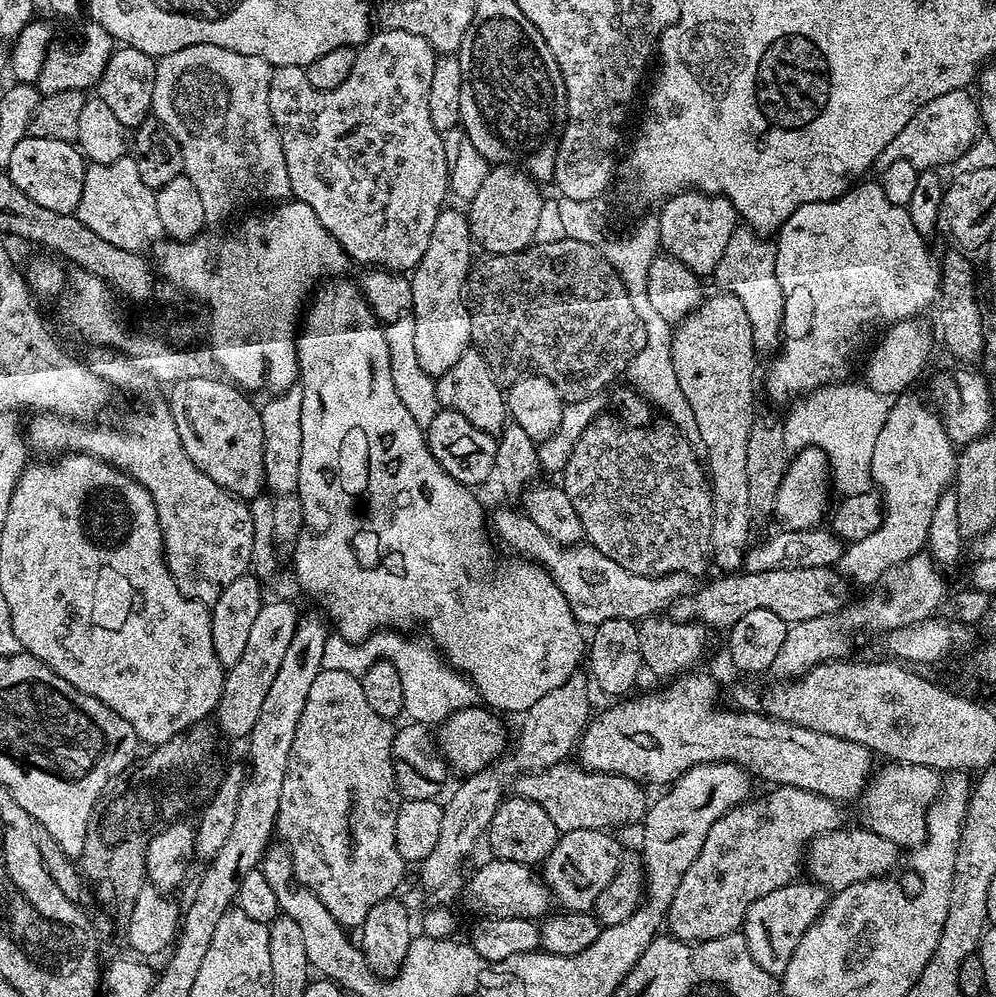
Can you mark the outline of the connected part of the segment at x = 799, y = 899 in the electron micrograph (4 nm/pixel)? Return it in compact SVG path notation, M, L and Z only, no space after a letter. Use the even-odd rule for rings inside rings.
M793 882L778 890L770 890L770 894L758 898L758 902L746 910L742 925L746 946L750 946L750 958L754 958L754 962L758 962L766 974L777 978L783 977L786 966L790 966L790 954L794 954L794 946L802 942L802 934L810 930L830 899L829 893L815 883L800 883Z

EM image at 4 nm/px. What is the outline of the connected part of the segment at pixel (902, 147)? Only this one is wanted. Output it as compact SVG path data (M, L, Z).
M956 89L920 107L906 122L901 133L890 142L894 146L894 162L910 162L920 172L953 165L980 132L979 107L975 97L969 94L967 89Z

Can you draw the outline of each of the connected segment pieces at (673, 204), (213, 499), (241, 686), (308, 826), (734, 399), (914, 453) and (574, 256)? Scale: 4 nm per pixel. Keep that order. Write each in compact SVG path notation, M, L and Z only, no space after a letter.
M686 191L669 196L663 201L664 209L658 212L660 218L660 247L682 266L701 278L711 277L718 262L722 262L722 253L730 234L738 227L738 217L734 206L724 196L709 196L706 192Z
M163 395L146 397L144 405L130 413L121 428L100 423L36 414L29 424L27 421L26 443L33 453L45 452L48 458L69 452L98 456L133 476L148 491L158 510L164 555L178 590L210 606L234 578L252 568L254 523L249 505L190 462Z
M268 602L258 610L258 618L254 620L254 627L246 641L246 651L232 668L227 669L224 689L220 701L216 703L214 720L220 723L219 731L224 731L230 739L246 738L254 730L266 690L270 690L270 682L274 682L274 674L278 674L282 654L286 654L286 646L290 646L290 638L294 638L297 623L298 615L288 604Z
M323 669L310 686L302 718L298 718L298 730L294 730L286 776L282 778L282 798L276 819L279 839L290 850L301 884L318 894L322 906L348 930L359 929L366 914L378 902L389 899L404 880L406 862L398 854L396 841L402 797L396 789L392 765L393 731L393 721L382 718L366 702L361 677L346 670Z
M730 292L709 295L679 324L672 333L672 356L678 386L694 410L701 435L702 452L706 457L706 475L712 489L712 559L724 574L735 574L744 568L744 555L750 548L754 511L750 504L746 478L746 446L750 430L758 417L756 411L756 359L758 353L752 338L752 323L742 310L742 302Z
M912 395L895 397L874 445L868 471L871 483L882 493L883 516L878 530L861 541L851 541L840 558L839 571L853 585L879 585L886 570L925 551L934 508L956 475L958 452L955 447L952 449L943 419L931 407L924 408L923 402Z
M565 238L548 240L545 244L535 242L528 248L516 253L502 253L500 255L485 255L485 260L475 265L468 274L468 286L466 299L468 301L468 313L472 316L472 344L484 355L490 366L490 374L501 386L511 386L521 380L523 376L544 376L558 390L561 400L565 404L579 402L584 398L590 398L592 394L598 394L608 388L616 379L623 377L632 363L632 359L646 346L646 329L638 318L632 302L626 299L624 283L618 271L611 262L603 256L601 249L595 243L572 241Z

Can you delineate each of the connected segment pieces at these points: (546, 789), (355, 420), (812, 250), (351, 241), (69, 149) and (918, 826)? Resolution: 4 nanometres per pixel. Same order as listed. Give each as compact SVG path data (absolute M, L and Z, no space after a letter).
M560 761L537 772L521 773L517 777L515 795L542 806L562 834L580 829L608 830L629 821L639 823L647 811L648 797L643 785L621 775L590 772L569 761Z
M332 278L332 279L329 279L329 280L328 280L328 281L327 281L327 282L324 282L324 283L321 283L321 284L320 284L320 285L319 285L319 287L317 287L317 288L316 288L316 289L315 289L315 292L314 292L314 295L313 295L313 296L312 296L312 297L311 297L311 300L310 300L310 303L309 303L309 304L308 304L308 305L307 305L307 308L306 308L306 311L305 311L305 312L304 312L304 313L303 313L303 316L302 316L302 327L301 327L301 328L300 328L300 329L299 329L299 332L298 332L298 335L297 335L297 338L296 338L296 357L297 357L297 358L298 358L298 362L299 362L299 363L300 363L300 374L299 374L299 377L298 377L298 383L299 383L299 384L300 384L300 385L301 385L301 386L302 386L302 456L301 456L301 466L300 466L300 468L299 468L299 475L298 475L298 484L297 484L297 488L296 488L296 492L297 492L297 493L298 493L298 495L299 495L299 497L300 497L300 501L301 501L301 502L302 502L302 510L303 510L303 511L304 511L304 530L303 530L303 532L301 532L301 533L300 533L300 535L299 535L299 536L297 536L297 537L296 537L296 543L295 543L295 545L294 545L294 551L296 551L296 576L297 576L297 577L296 577L296 576L295 576L295 579L296 579L296 580L297 580L297 581L298 581L298 584L299 584L299 580L298 580L298 579L300 579L300 584L301 584L301 586L302 586L302 587L304 587L304 588L305 588L305 590L306 590L306 591L308 591L308 592L309 592L309 594L310 594L310 595L312 595L312 596L313 596L313 598L314 598L314 599L316 599L316 600L317 600L317 602L318 602L318 603L320 603L320 604L321 604L321 606L322 606L322 607L324 607L324 608L325 608L325 610L324 610L324 609L323 609L323 611L324 611L324 612L325 612L325 613L326 613L326 616L327 616L327 619L328 619L328 620L329 620L329 621L331 621L331 623L332 623L332 624L333 624L333 625L334 625L334 628L335 628L335 624L334 624L334 623L336 623L336 628L335 628L335 631L336 631L336 632L337 632L337 633L339 633L339 635L341 635L341 636L343 636L343 637L344 637L344 638L345 638L345 639L347 639L347 640L348 640L348 641L351 641L351 642L363 642L363 641L365 641L365 640L367 640L367 639L368 639L368 637L369 637L369 636L371 636L371 635L373 635L373 633L375 633L375 632L376 632L376 630L377 630L377 629L391 629L391 628L393 628L393 629L397 629L397 630L404 630L404 629L407 629L407 628L406 628L406 626L407 626L407 624L424 624L424 628L425 628L425 630L426 630L426 631L428 631L428 632L429 632L429 634L430 634L430 635L432 635L432 636L433 636L433 638L434 638L434 639L436 639L436 640L434 640L434 639L432 639L432 640L433 640L433 641L434 641L434 644L435 644L435 647L436 647L436 648L437 648L437 649L438 649L438 651L439 651L439 653L440 653L440 655L441 655L441 656L442 656L442 657L443 657L443 658L444 658L444 660L445 660L445 661L447 661L447 663L448 663L448 664L450 664L450 665L451 665L451 666L452 666L452 668L454 668L454 669L456 669L456 671L457 671L457 672L459 672L459 673L463 673L463 674L464 674L464 676L466 676L466 677L467 677L467 678L468 678L468 680L470 680L470 681L471 681L471 684L472 684L472 685L473 685L473 687L475 687L475 688L476 688L476 691L477 691L477 693L478 693L478 696L479 696L479 699L480 699L480 700L481 700L481 701L483 701L483 703L484 703L484 704L485 704L485 705L488 705L488 706L489 706L489 707L490 707L490 708L491 708L491 709L494 709L494 710L497 710L497 711L498 711L498 712L499 712L499 713L502 713L502 714L505 714L505 713L504 713L504 712L517 712L517 714L523 714L523 713L526 713L526 712L528 712L528 711L529 711L529 710L530 710L530 706L534 706L534 702L538 702L538 698L542 698L542 697L544 697L544 695L545 695L545 694L550 694L550 690L558 690L558 689L559 689L559 688L561 688L561 686L563 686L563 684L564 684L564 683L566 683L566 682L567 682L567 681L568 681L568 679L569 679L569 678L571 678L571 676L573 676L573 675L574 675L574 673L576 673L576 672L577 672L577 671L578 671L578 669L579 669L579 668L580 668L580 667L581 667L581 664L582 664L582 661L583 661L583 660L584 660L584 659L585 659L585 656L586 656L586 636L585 636L585 633L584 633L584 636L583 636L583 634L582 634L582 633L580 633L580 631L582 631L582 625L581 625L581 623L580 623L580 622L579 622L579 621L577 621L577 620L576 620L576 618L575 618L575 616L574 616L574 614L573 614L573 613L572 613L572 612L571 612L571 608L570 608L570 606L569 606L569 605L568 605L568 604L567 604L567 600L566 600L566 597L565 597L565 595L564 595L564 594L562 594L562 590L560 590L560 589L559 589L559 588L558 588L558 586L557 586L557 585L556 585L556 584L555 584L555 580L554 580L554 578L553 578L553 577L552 577L552 576L551 576L551 574L550 574L550 573L549 573L549 572L548 572L548 571L547 571L547 569L545 569L545 568L544 568L544 567L543 567L543 566L542 566L542 565L541 565L541 564L537 564L537 563L535 563L535 562L533 562L533 561L531 561L531 560L529 560L529 559L527 559L527 558L516 558L516 559L520 559L520 560L496 560L496 552L495 552L495 550L494 550L494 549L492 549L492 544L491 544L491 542L490 542L490 541L488 541L488 534L489 534L489 536L490 536L490 528L489 528L489 525L488 525L488 524L487 524L487 523L486 523L486 512L485 512L485 516L484 516L484 508L483 508L483 506L482 506L482 505L480 505L480 500L479 500L479 498L478 498L478 497L476 497L476 496L475 496L475 494L474 494L474 493L472 493L472 492L475 492L475 491L473 491L473 489L472 489L472 488L471 488L471 487L469 487L469 485L467 485L467 484L463 484L463 483L462 483L462 482L458 482L458 481L457 481L457 480L455 480L455 479L454 479L454 478L450 478L450 474L446 474L446 470L442 470L442 466L441 466L441 465L440 465L440 463L439 463L439 462L437 462L437 460L436 460L436 459L435 459L435 458L434 458L434 454L433 454L433 453L432 453L432 451L430 451L430 450L429 450L429 449L428 449L428 437L427 437L427 435L426 435L426 432L425 432L425 429L423 429L423 428L420 428L420 427L419 427L419 426L418 426L418 422L414 422L414 418L410 418L410 410L406 410L406 406L402 406L402 398L398 398L398 390L394 390L394 378L393 378L393 377L392 377L392 371L391 371L391 370L390 370L390 346L388 346L388 345L387 345L387 344L386 344L386 334L385 334L385 333L384 333L384 328L383 328L383 327L382 327L382 324L381 324L381 321L379 321L379 320L377 320L377 318L376 318L376 316L375 316L375 315L374 315L374 313L373 313L373 312L372 312L372 307L371 307L371 306L370 306L370 305L369 305L369 304L368 304L368 301L367 301L367 300L365 300L365 299L364 299L364 297L363 297L363 295L362 295L362 292L361 292L361 289L360 289L360 288L359 288L359 287L357 287L357 285L356 285L356 288L355 288L355 286L354 286L354 285L352 285L352 284L351 284L351 282L350 282L350 281L348 281L348 280L344 280L344 279L345 279L345 278Z
M864 183L849 188L837 200L814 202L794 210L775 237L778 282L785 290L796 288L797 318L804 320L812 316L808 332L783 337L782 347L775 353L776 361L768 368L768 396L780 404L787 405L791 396L799 397L825 384L847 381L852 359L868 339L871 341L877 333L899 320L919 317L919 312L937 303L940 265L928 249L929 241L918 234L908 209L894 206L894 202L882 194L880 183Z
M386 28L376 30L369 35L363 44L356 48L356 57L354 58L354 70L350 70L350 78L346 78L346 82L342 82L342 86L338 86L334 90L318 90L314 86L310 86L310 78L304 68L298 66L282 66L273 71L270 78L270 114L274 118L274 126L278 126L278 134L282 138L282 155L286 157L286 174L290 174L290 186L292 187L292 196L297 200L306 202L306 206L310 206L310 210L314 210L314 214L318 214L318 222L322 222L322 226L326 226L326 230L335 238L344 248L349 261L360 264L368 264L364 266L375 266L380 270L387 270L393 274L408 274L412 269L418 266L418 262L422 262L422 254L426 254L426 245L430 243L430 233L434 231L434 222L438 222L438 214L445 207L446 199L450 196L449 189L449 169L450 169L450 152L444 149L445 137L434 126L433 120L430 118L430 82L434 75L434 62L438 53L436 49L430 46L430 42L426 42L426 38L418 38L418 34L410 34L406 30L394 30Z
M24 136L14 150L7 166L8 177L26 198L46 206L46 210L58 210L58 214L73 214L82 198L85 157L75 143L54 138Z
M888 762L885 765L885 768L877 767L873 771L872 775L868 777L868 784L864 787L864 793L859 796L859 823L874 834L878 834L882 838L894 842L897 848L901 850L915 850L928 837L928 807L935 802L936 797L942 791L941 773L935 768L918 766L917 764Z

